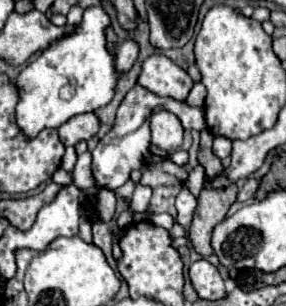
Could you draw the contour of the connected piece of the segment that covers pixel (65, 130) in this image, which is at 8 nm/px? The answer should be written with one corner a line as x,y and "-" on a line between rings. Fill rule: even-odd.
81,113
71,117
67,123
59,127
59,139
63,141
65,147
77,145
79,141
91,139
99,131
99,119
95,113

